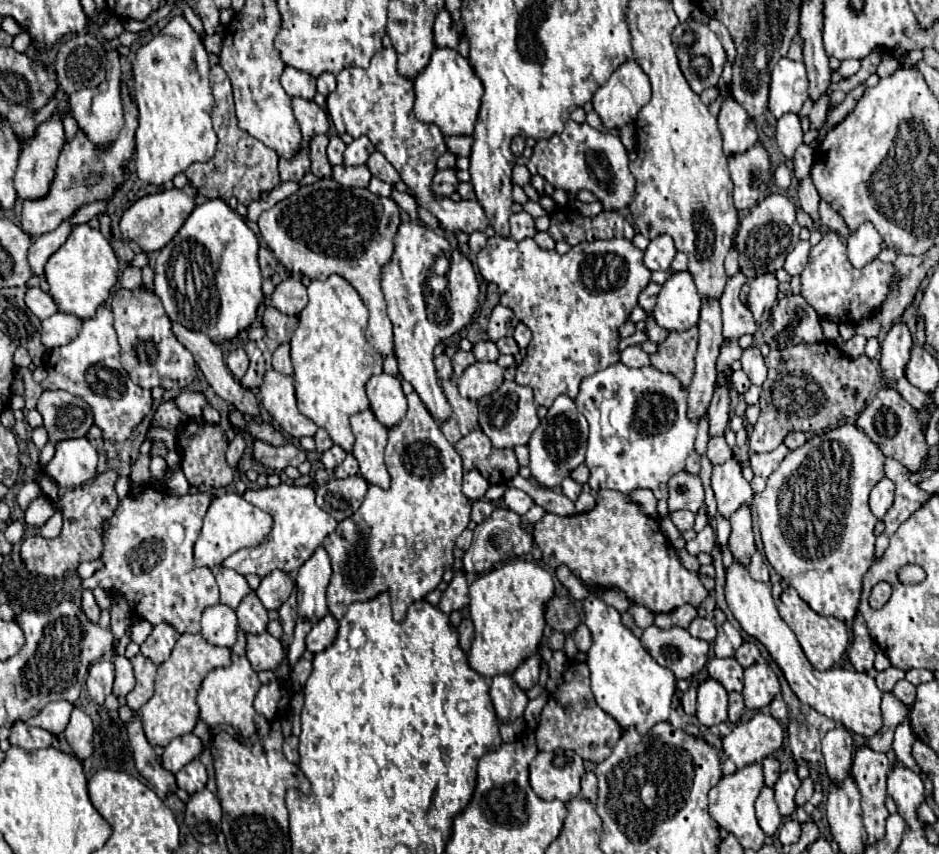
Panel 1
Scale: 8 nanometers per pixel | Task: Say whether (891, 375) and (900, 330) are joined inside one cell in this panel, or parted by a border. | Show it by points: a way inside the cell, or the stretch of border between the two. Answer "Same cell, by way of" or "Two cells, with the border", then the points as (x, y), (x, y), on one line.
Same cell, by way of (893, 339)

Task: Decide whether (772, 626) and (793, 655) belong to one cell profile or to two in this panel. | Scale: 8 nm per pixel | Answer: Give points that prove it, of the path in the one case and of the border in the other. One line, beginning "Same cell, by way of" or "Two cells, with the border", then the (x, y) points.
Same cell, by way of (781, 641)

